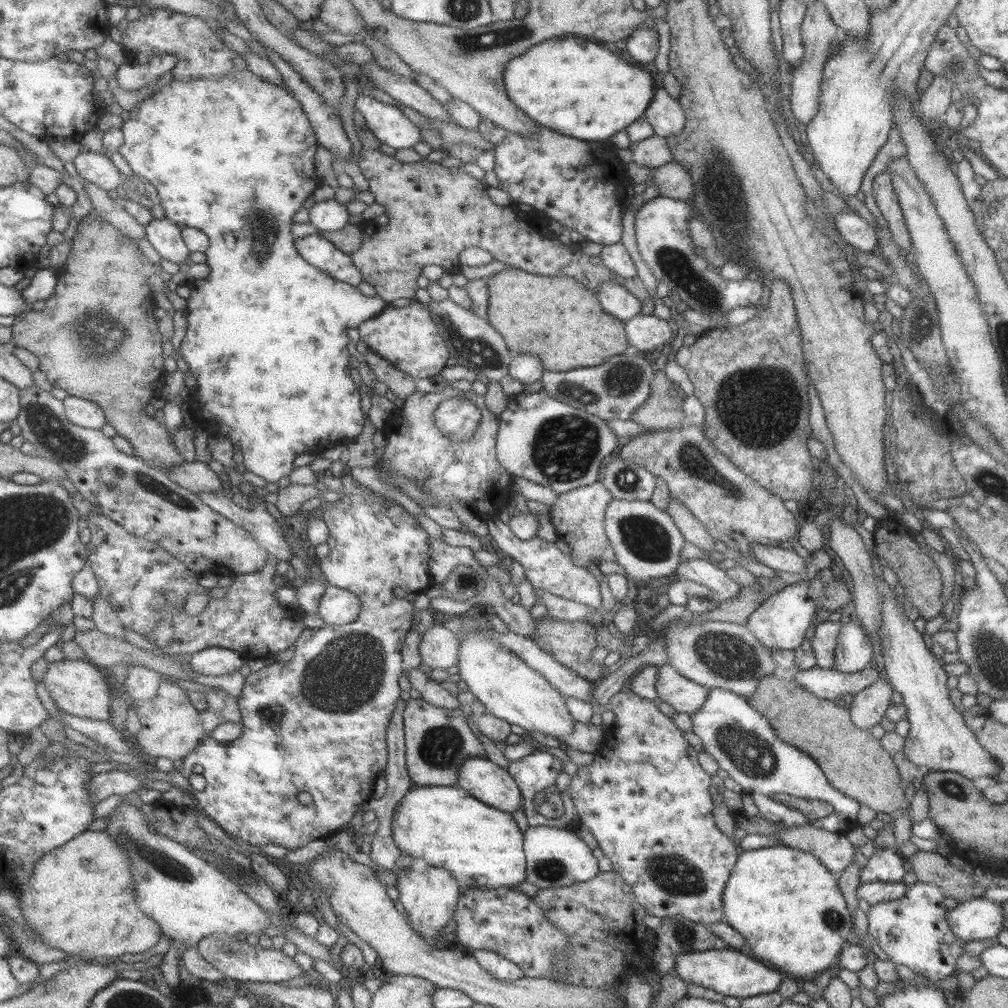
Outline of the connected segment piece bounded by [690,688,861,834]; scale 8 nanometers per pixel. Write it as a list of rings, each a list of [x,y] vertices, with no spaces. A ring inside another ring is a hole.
[[[719,688],[708,689],[706,697],[704,704],[690,715],[691,730],[701,739],[702,750],[713,757],[718,768],[725,770],[741,786],[744,794],[753,797],[763,818],[789,828],[813,825],[842,834],[861,826],[857,822],[859,803],[833,788],[809,754],[779,740],[767,720],[747,703],[745,697]],[[778,792],[797,798],[823,800],[832,806],[832,813],[809,823],[797,809],[771,798],[771,794]]]

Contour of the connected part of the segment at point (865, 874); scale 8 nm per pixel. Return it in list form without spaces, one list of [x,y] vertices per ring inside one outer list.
[[[878,850],[860,871],[861,882],[897,882],[907,871],[906,858],[894,850]]]

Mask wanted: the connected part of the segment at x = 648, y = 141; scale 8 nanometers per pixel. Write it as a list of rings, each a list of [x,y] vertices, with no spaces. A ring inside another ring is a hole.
[[[651,136],[632,146],[632,162],[638,167],[655,169],[673,161],[665,138]]]

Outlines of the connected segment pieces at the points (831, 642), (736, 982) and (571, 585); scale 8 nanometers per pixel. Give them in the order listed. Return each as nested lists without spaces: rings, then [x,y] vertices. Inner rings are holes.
[[[820,621],[816,625],[811,640],[811,647],[816,658],[816,665],[819,668],[832,668],[834,650],[837,645],[837,635],[843,624],[838,621]]]
[[[733,948],[679,952],[674,956],[672,968],[686,984],[697,984],[697,986],[714,990],[723,997],[735,996],[738,999],[776,991],[785,977],[781,971],[749,956],[746,950]]]
[[[498,518],[486,521],[488,534],[492,537],[492,542],[496,542],[496,546],[507,555],[512,561],[517,561],[524,569],[525,579],[529,581],[529,585],[533,589],[553,594],[565,601],[573,601],[579,604],[585,604],[594,611],[601,610],[601,598],[599,592],[599,584],[595,577],[581,567],[577,568],[573,565],[571,558],[561,553],[555,543],[544,541],[535,536],[531,539],[519,540],[510,531],[508,524],[501,522]]]

